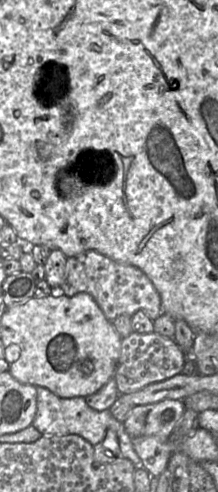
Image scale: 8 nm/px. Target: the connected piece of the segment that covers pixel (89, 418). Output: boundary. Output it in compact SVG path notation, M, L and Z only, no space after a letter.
M36 387L37 409L33 425L42 435L76 434L87 440L92 446L103 440L112 440L119 445L120 453L129 459L136 467L141 466L141 460L134 450L132 438L127 434L123 423L116 420L109 409L96 411L90 408L84 397L61 398L45 387Z

